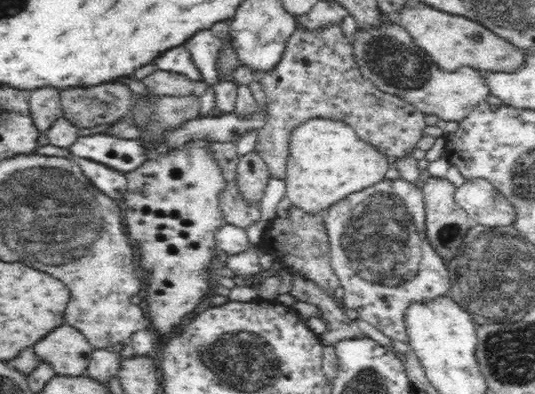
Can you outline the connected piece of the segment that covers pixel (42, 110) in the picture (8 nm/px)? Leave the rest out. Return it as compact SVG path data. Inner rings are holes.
M43 85L30 90L30 108L34 114L35 125L43 132L51 127L57 117L61 117L62 107L60 102L60 88Z

